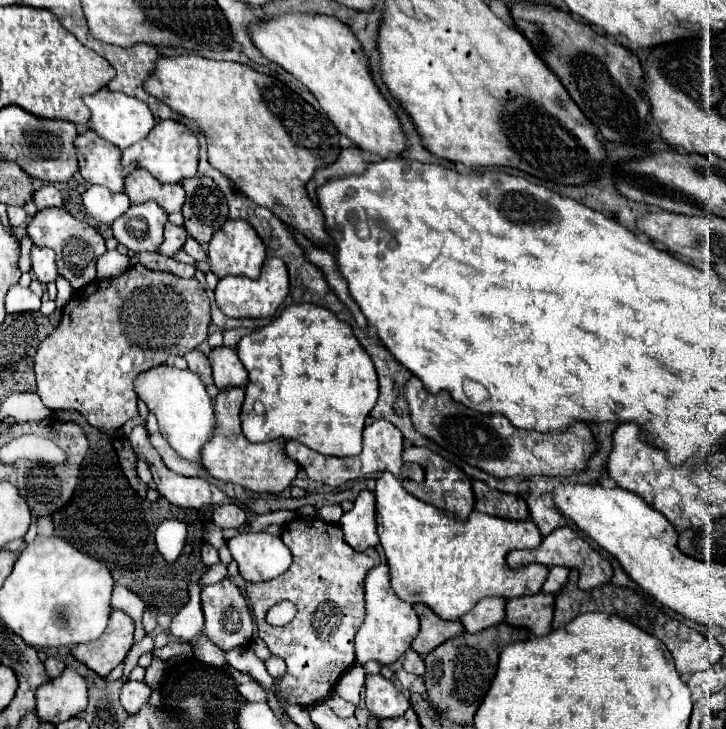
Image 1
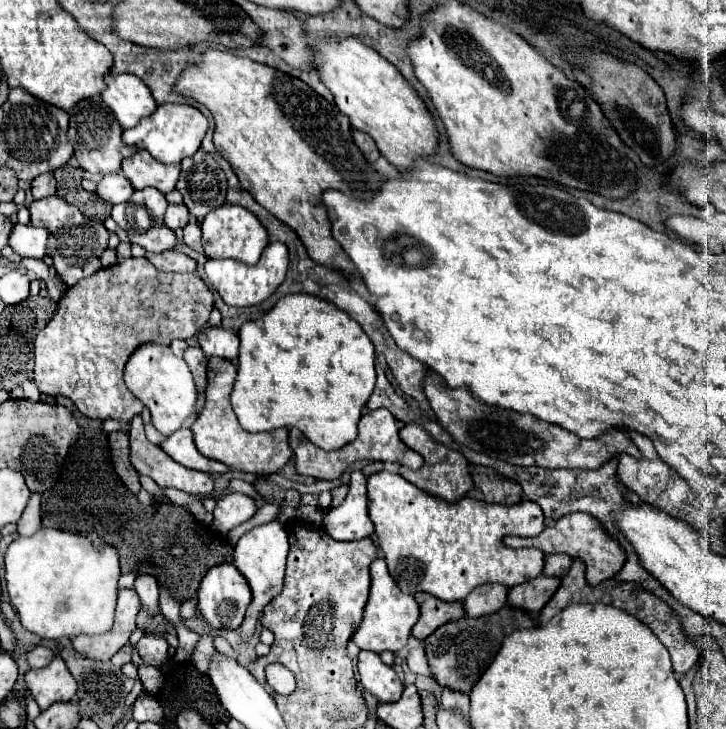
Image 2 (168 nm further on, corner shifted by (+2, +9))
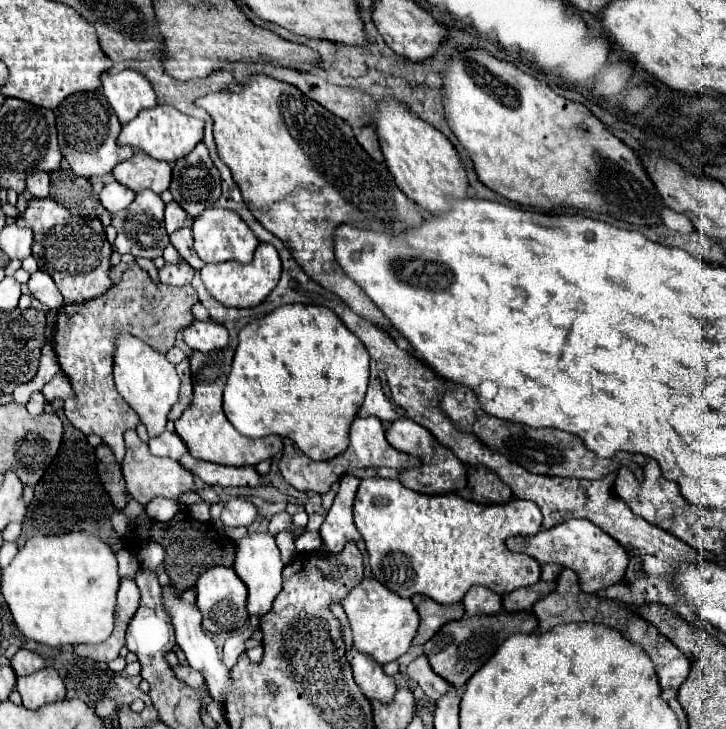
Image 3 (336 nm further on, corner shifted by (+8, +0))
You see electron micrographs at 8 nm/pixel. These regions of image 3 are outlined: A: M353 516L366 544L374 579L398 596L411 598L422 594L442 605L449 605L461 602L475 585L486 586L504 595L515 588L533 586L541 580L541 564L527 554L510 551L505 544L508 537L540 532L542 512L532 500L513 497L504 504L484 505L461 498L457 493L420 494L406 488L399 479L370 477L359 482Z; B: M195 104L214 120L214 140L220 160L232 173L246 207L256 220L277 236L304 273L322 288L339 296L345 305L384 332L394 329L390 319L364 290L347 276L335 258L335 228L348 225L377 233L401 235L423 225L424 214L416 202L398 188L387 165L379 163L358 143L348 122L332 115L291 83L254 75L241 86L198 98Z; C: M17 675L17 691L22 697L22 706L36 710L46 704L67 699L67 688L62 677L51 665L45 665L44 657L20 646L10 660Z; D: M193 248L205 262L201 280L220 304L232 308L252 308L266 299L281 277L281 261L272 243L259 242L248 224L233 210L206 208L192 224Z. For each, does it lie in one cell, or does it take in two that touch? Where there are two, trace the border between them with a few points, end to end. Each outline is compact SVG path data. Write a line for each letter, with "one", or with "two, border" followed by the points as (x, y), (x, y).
A: one
B: one
C: two, border (45, 666), (32, 673), (17, 677)
D: two, border (259, 242), (248, 262), (227, 259), (225, 261), (205, 263)

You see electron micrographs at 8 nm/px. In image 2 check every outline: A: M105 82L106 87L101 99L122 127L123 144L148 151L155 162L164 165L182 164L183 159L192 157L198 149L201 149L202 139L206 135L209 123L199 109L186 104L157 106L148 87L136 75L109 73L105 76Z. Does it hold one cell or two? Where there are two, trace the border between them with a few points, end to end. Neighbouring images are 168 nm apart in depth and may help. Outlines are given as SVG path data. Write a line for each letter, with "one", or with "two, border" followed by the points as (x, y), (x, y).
A: two, border (157, 106), (151, 114), (134, 126), (123, 130)

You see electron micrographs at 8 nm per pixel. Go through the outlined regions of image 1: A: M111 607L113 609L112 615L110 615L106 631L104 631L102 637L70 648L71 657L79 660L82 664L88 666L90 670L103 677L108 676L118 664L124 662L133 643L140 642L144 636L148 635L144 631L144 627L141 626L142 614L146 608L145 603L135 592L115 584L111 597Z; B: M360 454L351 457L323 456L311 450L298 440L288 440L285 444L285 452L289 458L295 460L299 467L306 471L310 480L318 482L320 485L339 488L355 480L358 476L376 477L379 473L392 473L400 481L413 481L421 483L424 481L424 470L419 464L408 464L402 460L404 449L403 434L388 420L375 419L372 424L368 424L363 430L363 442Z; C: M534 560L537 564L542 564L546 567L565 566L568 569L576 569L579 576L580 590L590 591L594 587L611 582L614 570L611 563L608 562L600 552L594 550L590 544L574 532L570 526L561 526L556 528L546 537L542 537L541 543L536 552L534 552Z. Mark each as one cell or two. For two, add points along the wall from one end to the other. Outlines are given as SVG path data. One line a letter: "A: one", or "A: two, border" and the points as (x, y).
A: two, border (113, 610), (121, 609), (133, 619), (133, 642)
B: one
C: one

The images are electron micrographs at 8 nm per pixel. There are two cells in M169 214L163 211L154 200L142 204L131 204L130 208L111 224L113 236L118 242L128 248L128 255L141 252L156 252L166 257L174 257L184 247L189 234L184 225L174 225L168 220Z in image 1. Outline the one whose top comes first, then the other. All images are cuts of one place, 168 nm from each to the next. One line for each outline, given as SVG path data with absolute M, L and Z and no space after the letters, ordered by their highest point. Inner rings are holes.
M154 200L131 204L130 208L111 224L113 236L128 248L128 255L156 252L163 241L163 231L169 214Z
M168 221L165 224L163 241L158 253L166 257L174 257L184 247L187 237L189 237L189 234L187 234L184 225L174 225Z

